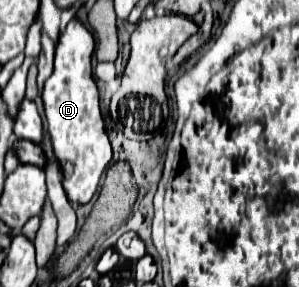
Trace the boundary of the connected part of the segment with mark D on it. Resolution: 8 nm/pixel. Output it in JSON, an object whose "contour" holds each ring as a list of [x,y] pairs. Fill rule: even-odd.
{"contour":[[[74,16],[68,26],[60,32],[56,44],[56,58],[54,58],[54,72],[44,82],[41,98],[44,100],[44,116],[48,134],[54,146],[54,154],[60,164],[62,184],[72,202],[88,202],[100,182],[102,172],[106,170],[112,148],[110,140],[104,130],[104,120],[100,112],[100,96],[98,86],[94,80],[92,70],[92,56],[94,56],[96,40],[92,32]]]}

